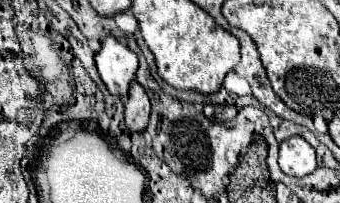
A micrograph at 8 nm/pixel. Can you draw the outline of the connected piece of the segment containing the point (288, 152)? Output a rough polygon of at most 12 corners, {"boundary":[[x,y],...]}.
{"boundary":[[303,137],[279,147],[283,173],[303,177],[315,171],[315,149]]}

